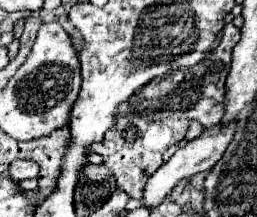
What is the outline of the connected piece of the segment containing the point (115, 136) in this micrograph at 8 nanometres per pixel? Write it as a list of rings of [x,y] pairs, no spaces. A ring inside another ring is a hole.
[[[226,24],[226,32],[220,44],[208,52],[200,64],[168,74],[164,78],[154,78],[148,86],[142,86],[132,98],[118,106],[114,126],[104,134],[102,142],[92,144],[92,152],[100,154],[104,164],[116,176],[118,188],[130,198],[140,200],[148,178],[162,166],[162,154],[172,146],[180,144],[188,132],[192,120],[198,120],[204,128],[216,126],[224,116],[226,98],[226,78],[232,62],[232,48],[240,40],[240,28]]]

